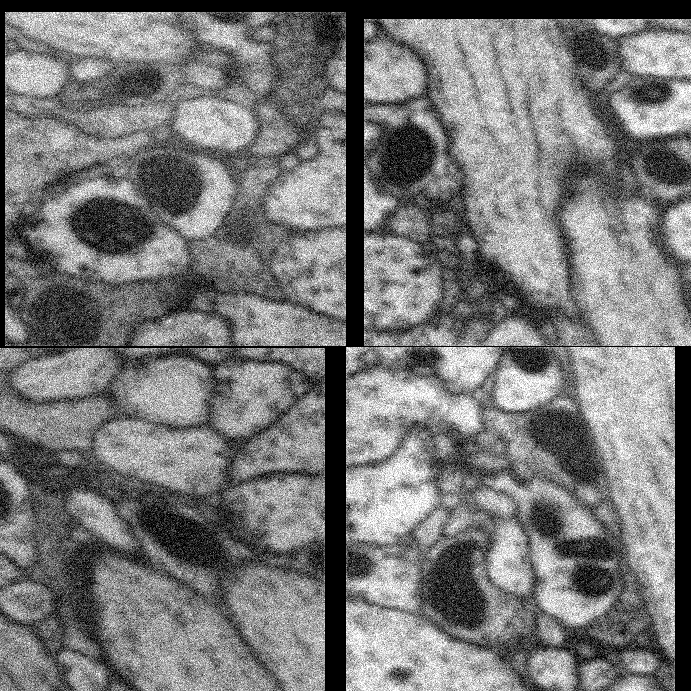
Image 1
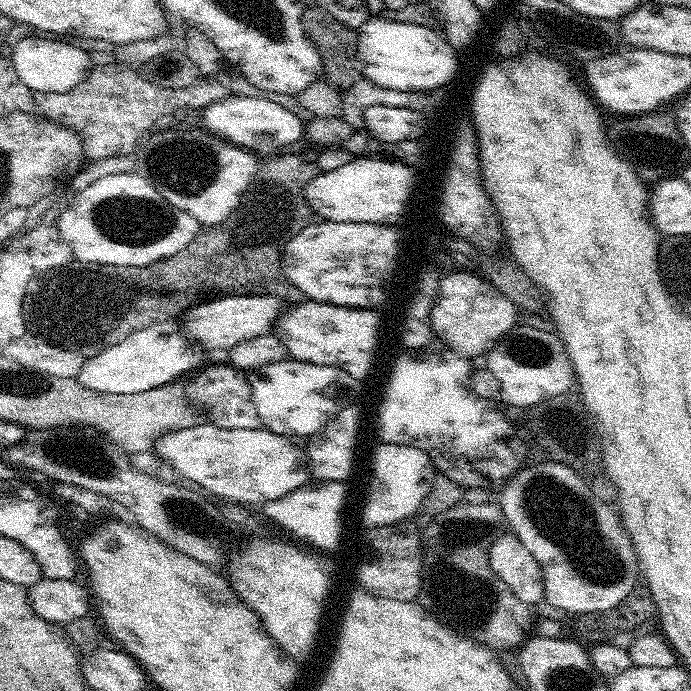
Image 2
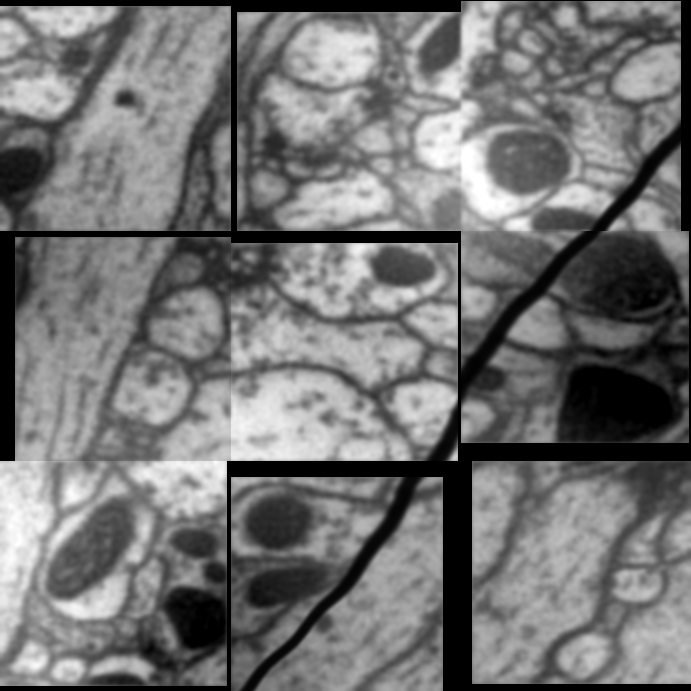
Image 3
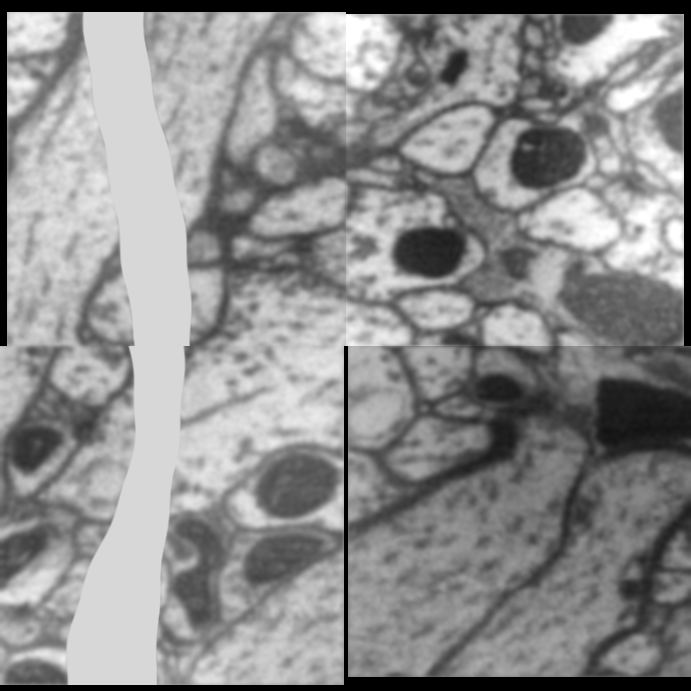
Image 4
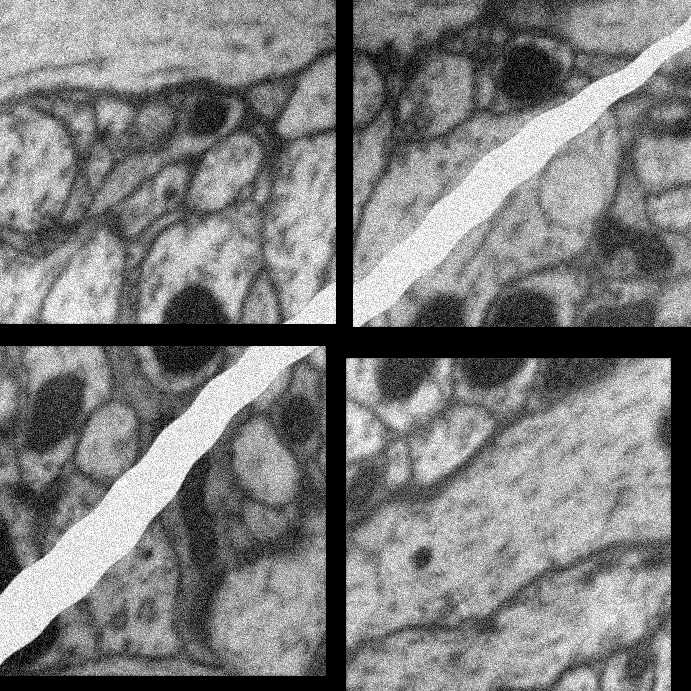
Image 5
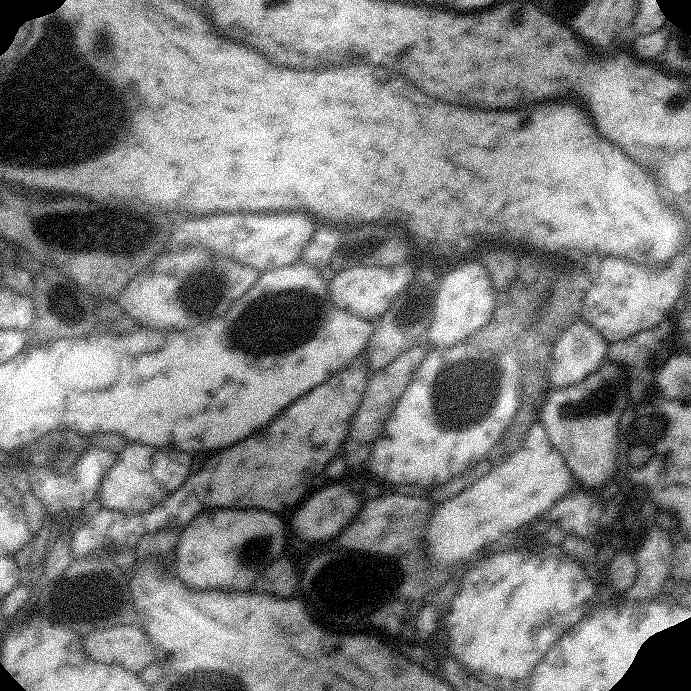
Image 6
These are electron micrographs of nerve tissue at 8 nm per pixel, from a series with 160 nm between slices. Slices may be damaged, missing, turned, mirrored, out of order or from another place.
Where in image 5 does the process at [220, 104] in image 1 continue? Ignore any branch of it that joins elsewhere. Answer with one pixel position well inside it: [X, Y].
[85, 299]

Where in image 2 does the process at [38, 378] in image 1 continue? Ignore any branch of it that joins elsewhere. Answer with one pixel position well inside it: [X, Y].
[153, 358]

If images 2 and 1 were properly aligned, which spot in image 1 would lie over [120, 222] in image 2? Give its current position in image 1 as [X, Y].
[107, 228]

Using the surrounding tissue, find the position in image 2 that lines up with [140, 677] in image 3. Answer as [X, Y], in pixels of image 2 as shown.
[542, 663]

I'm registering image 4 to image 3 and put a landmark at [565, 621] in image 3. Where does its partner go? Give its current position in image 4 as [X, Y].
[613, 622]

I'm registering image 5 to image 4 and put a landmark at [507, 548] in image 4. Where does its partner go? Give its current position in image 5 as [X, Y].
[506, 559]

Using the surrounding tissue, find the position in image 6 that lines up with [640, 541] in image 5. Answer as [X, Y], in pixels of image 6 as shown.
[175, 39]

